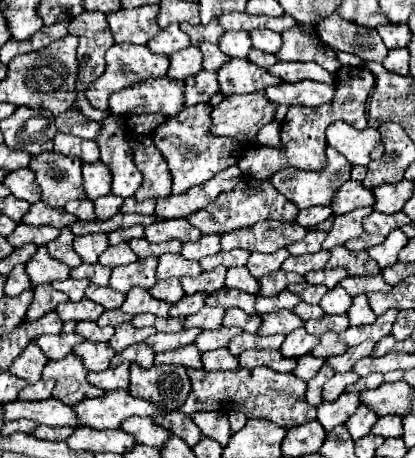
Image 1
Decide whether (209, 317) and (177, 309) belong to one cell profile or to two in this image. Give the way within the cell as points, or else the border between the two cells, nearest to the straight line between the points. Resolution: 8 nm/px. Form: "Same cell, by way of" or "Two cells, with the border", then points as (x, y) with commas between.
Two cells, with the border (183, 319), (185, 317), (191, 316), (192, 314), (196, 314), (196, 312), (199, 312), (205, 305)

